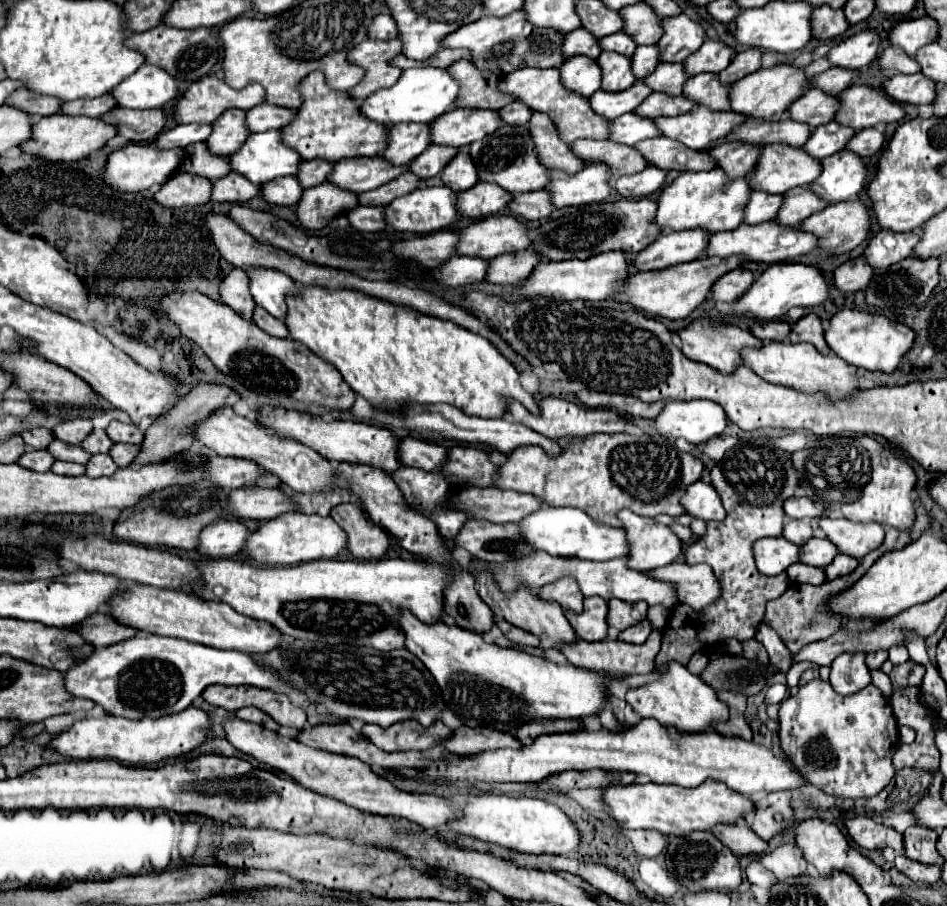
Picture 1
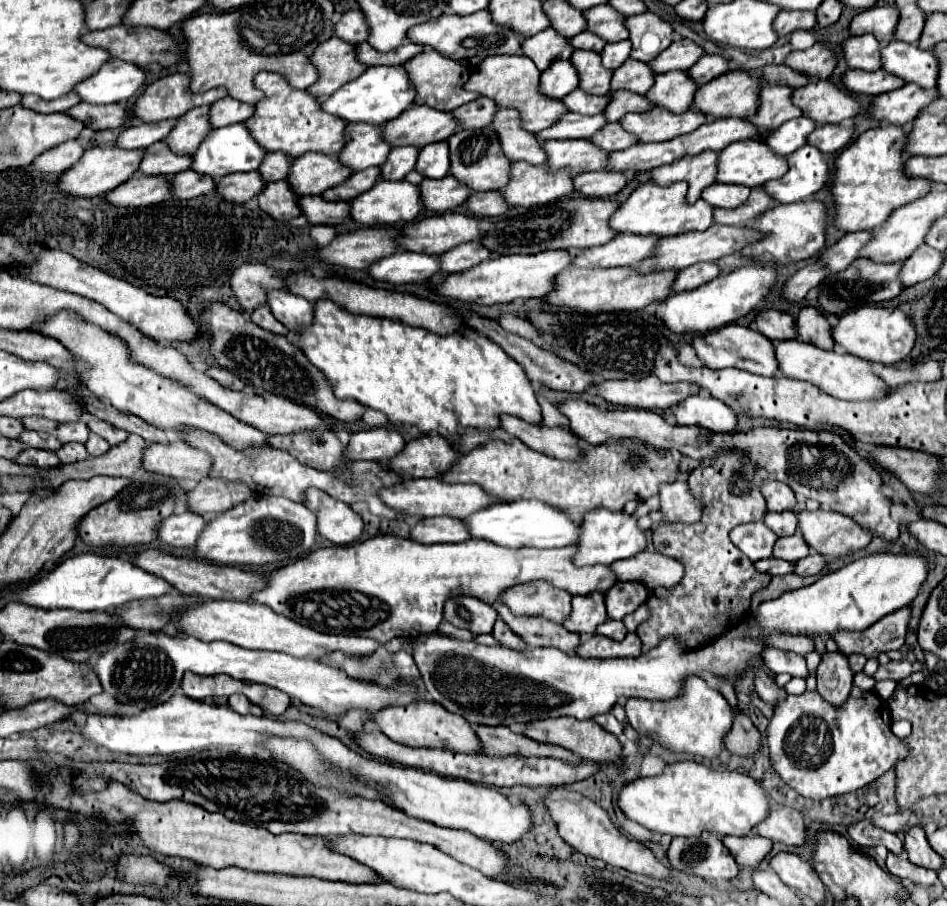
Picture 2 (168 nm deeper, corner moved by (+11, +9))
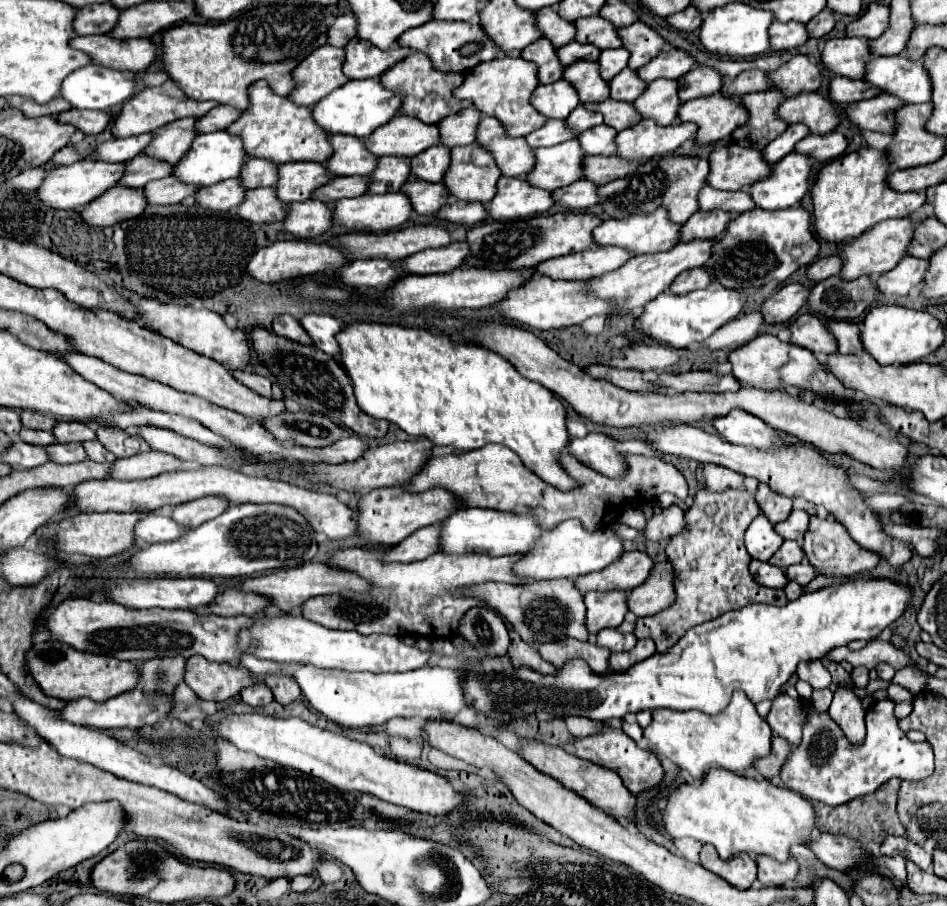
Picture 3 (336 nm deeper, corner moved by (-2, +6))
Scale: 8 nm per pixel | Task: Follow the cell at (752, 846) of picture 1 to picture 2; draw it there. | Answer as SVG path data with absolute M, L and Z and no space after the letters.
M747 833L747 837L721 837L721 841L723 845L727 845L727 849L741 867L751 867L751 869L755 869L769 855L773 845L771 839L751 833Z

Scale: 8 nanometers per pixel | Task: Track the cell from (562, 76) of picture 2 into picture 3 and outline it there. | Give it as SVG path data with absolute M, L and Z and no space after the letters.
M566 80L538 86L532 92L532 106L546 118L564 120L580 104L578 92Z

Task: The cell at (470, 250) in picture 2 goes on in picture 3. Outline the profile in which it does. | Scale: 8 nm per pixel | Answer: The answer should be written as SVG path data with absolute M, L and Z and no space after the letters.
M452 242L444 248L430 248L418 252L416 256L406 256L400 262L400 268L406 274L440 274L450 272L462 264L462 260L470 254L466 242Z

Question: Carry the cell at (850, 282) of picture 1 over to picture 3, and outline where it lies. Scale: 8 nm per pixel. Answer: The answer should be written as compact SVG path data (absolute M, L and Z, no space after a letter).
M786 284L786 286L778 288L760 306L760 314L762 314L764 324L788 322L806 304L808 294L810 294L810 290L800 284Z

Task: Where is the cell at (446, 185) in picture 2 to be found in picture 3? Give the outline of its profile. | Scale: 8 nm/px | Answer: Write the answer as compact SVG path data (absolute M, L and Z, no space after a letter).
M424 180L404 182L400 190L408 196L408 200L412 200L414 212L424 214L424 216L438 212L444 204L448 204L448 198L450 198L442 182L438 184L424 182Z

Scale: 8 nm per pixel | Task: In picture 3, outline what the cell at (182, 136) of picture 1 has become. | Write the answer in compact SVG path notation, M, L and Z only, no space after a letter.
M140 134L140 136L122 138L122 140L108 140L96 146L94 158L104 162L126 162L136 154L140 154L150 140L152 140L152 134Z

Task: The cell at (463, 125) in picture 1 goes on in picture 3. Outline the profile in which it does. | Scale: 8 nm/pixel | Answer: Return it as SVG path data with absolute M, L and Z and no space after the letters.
M396 116L396 120L390 120L388 124L384 124L384 128L376 128L372 136L364 138L368 152L372 152L376 158L412 158L438 144L438 140L440 134L434 124L424 124L410 116Z

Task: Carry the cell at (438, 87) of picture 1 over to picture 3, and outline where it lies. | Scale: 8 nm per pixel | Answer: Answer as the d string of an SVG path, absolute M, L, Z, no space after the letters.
M378 78L368 80L350 80L348 84L336 88L336 92L330 92L320 100L320 104L314 104L312 118L316 118L316 124L324 128L330 134L350 134L366 138L374 132L374 128L386 124L390 118L396 116L398 108L402 104L402 98L396 92L386 90Z

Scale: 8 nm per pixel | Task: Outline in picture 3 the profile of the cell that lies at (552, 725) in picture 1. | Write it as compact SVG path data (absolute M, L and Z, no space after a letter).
M604 726L602 734L578 738L572 744L576 748L576 756L580 756L584 760L590 760L590 762L594 762L598 766L604 766L608 770L614 770L622 778L624 786L634 796L638 796L640 792L646 792L646 790L658 786L664 780L664 768L662 768L660 760L652 752L638 748L638 744L630 736L626 736L622 730L618 730L618 728Z

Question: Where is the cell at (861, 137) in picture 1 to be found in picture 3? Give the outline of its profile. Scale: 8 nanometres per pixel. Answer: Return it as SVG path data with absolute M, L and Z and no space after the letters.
M830 132L824 136L818 134L808 134L800 144L796 144L796 152L812 156L816 162L828 162L844 154L848 146L848 140L840 132Z

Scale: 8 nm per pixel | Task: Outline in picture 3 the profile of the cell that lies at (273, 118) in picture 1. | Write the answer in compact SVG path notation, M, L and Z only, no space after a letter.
M216 106L212 108L206 116L196 120L196 132L204 134L204 132L216 132L216 130L224 130L228 128L236 118L240 116L240 110L230 108L230 106Z

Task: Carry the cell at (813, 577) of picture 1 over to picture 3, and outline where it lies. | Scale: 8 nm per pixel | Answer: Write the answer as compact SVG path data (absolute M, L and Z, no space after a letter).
M752 560L748 570L752 572L754 580L762 586L768 586L768 588L784 588L788 584L788 578L784 574L782 568L778 566L772 566L768 562L760 562L760 560Z

